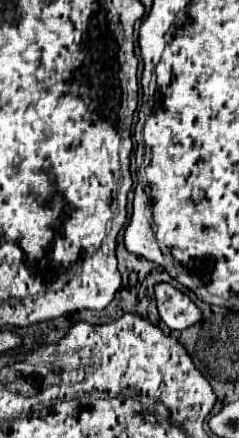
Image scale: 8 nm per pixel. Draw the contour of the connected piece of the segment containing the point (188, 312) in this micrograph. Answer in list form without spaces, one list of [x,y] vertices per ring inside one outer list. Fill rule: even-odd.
[[[157,284],[155,296],[159,314],[171,330],[185,330],[203,318],[195,302],[171,284]]]

